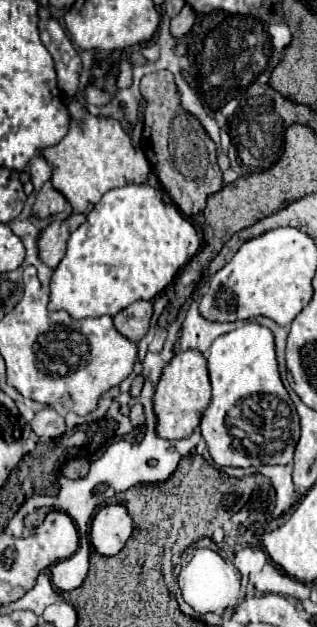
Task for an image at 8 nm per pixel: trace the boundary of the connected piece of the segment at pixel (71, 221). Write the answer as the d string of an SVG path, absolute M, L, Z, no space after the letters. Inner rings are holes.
M70 214L64 220L54 220L38 234L38 254L48 268L56 268L66 254L68 236L86 220L84 214Z

